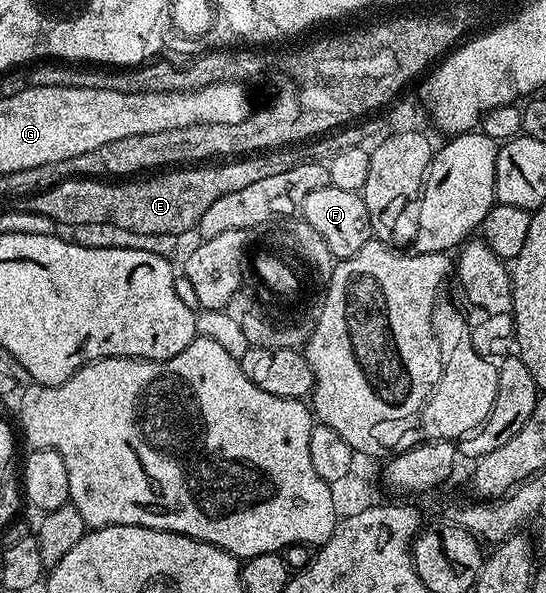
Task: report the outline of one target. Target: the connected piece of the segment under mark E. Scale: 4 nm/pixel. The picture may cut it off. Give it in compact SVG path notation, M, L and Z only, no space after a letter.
M362 122L297 146L270 150L265 154L246 154L233 162L218 162L213 166L182 166L177 170L162 170L145 178L130 178L127 184L114 184L118 182L107 182L102 178L64 178L53 188L25 197L22 206L27 212L35 212L65 224L111 220L116 226L136 230L136 234L180 234L191 231L208 206L216 202L216 198L232 190L244 190L244 186L252 186L252 182L260 178L284 174L284 170L292 170L292 166L329 161L340 150L353 144L362 144L369 136L370 128L366 122Z

